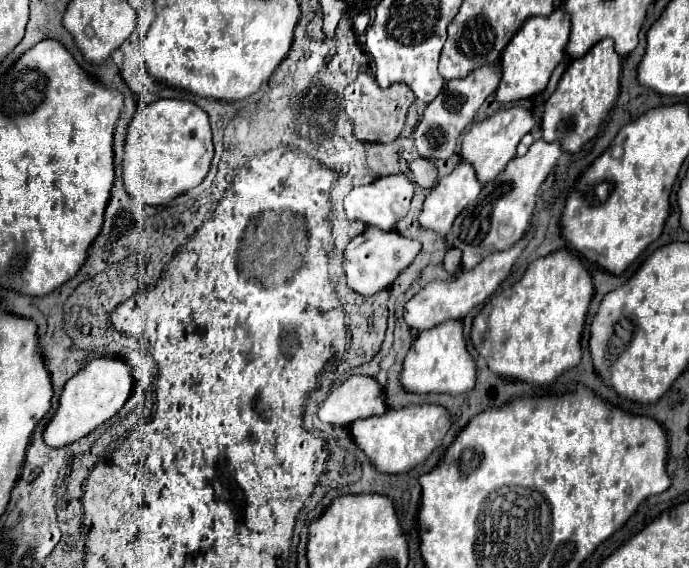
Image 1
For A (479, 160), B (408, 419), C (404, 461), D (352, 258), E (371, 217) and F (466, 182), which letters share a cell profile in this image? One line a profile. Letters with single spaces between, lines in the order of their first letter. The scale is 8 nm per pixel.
A
B C
D
E
F

